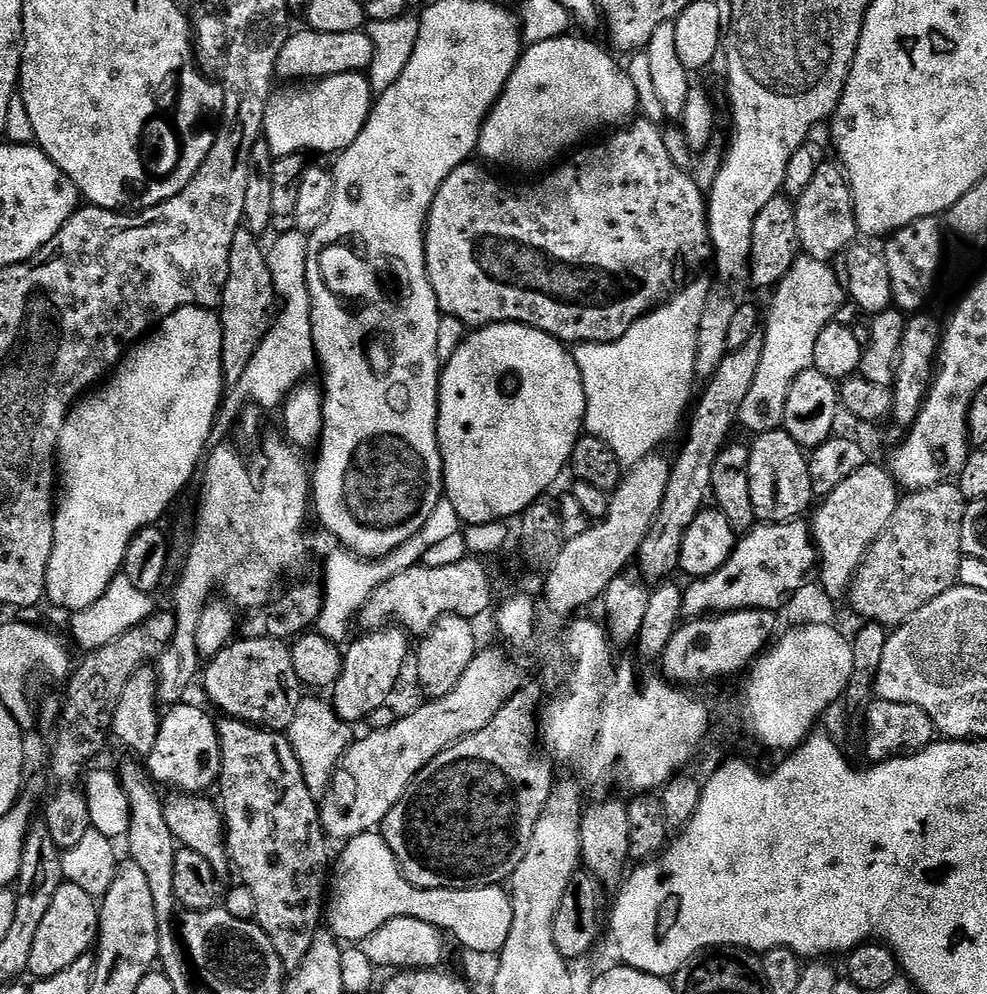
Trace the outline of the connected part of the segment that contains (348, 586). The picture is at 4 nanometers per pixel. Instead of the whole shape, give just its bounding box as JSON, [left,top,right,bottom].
[314,498,468,643]

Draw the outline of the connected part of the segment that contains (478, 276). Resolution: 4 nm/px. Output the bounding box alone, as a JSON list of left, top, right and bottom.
[424,118,713,342]

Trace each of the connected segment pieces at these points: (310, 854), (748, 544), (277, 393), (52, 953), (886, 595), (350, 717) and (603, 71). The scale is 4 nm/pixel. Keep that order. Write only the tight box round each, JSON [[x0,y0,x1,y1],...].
[[216,718,330,970],[683,518,819,619],[222,232,317,418],[28,882,100,978],[847,483,966,630],[330,628,409,726],[478,34,637,169]]

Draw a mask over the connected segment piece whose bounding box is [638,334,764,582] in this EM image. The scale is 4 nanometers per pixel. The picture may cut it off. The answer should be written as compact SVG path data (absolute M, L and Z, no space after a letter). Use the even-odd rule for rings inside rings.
M763 335L752 336L750 342L746 342L746 346L737 348L725 356L718 370L714 370L714 374L707 377L705 384L708 385L705 386L704 393L703 388L699 393L686 424L688 437L685 438L676 460L674 456L671 461L670 482L666 482L666 494L662 498L660 509L650 526L650 532L642 538L638 565L640 564L641 572L639 575L645 581L664 582L675 577L672 575L677 575L682 538L690 528L690 522L694 522L694 518L698 518L698 514L706 507L704 499L709 499L712 491L714 462L729 443L728 435L731 434L732 427L737 427L742 401L746 399L750 386L754 386L754 374L758 374L758 362L762 362L763 345Z

